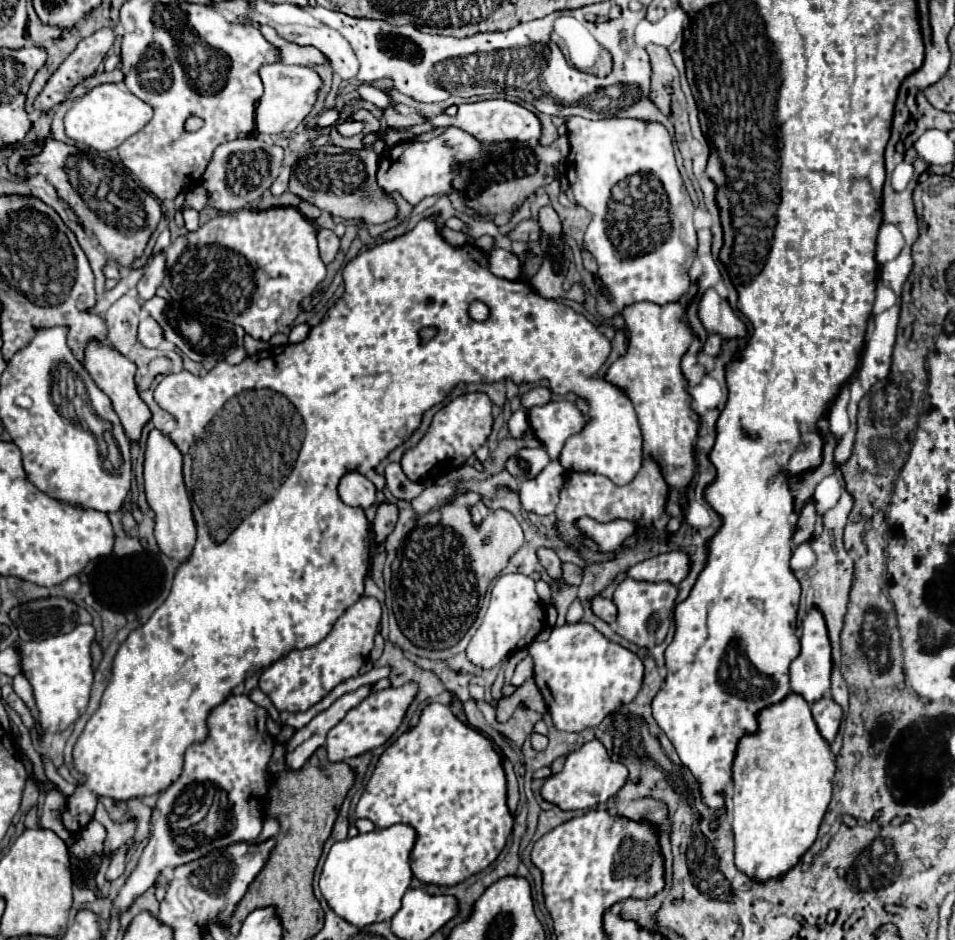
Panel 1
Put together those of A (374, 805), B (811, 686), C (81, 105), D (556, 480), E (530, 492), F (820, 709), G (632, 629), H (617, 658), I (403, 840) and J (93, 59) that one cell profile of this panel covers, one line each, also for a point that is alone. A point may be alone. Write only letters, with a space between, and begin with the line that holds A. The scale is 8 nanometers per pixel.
A
B
C
D E
F
G
H
I
J

